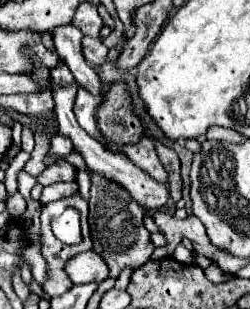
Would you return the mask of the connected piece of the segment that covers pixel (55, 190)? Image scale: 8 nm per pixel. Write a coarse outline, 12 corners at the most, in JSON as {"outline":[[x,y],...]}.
{"outline":[[57,182],[46,186],[40,204],[56,202],[78,194],[77,182]]}

